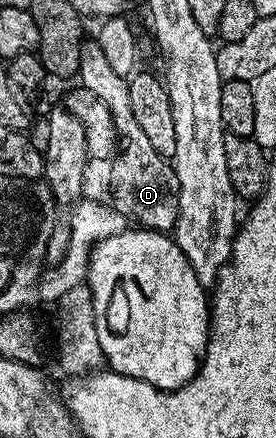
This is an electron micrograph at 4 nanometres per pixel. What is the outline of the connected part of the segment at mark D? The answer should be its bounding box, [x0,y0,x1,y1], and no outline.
[76,39,178,233]

